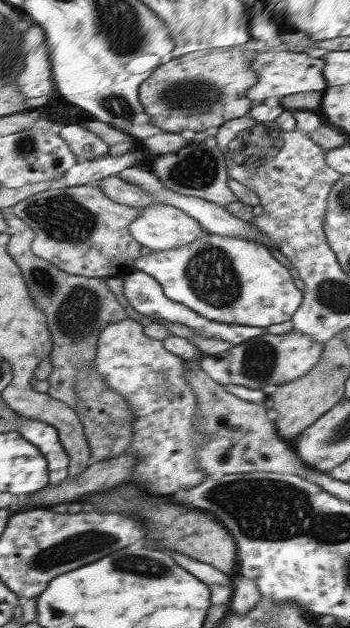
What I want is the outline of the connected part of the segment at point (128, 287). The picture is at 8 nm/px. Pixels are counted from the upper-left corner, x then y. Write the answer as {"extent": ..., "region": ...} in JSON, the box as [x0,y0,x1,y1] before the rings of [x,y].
{"extent":[124,270,265,345],"region":[[[137,270],[131,273],[124,279],[124,295],[126,300],[139,314],[147,315],[147,317],[154,317],[157,319],[163,319],[169,321],[169,323],[182,323],[185,326],[189,326],[205,334],[205,336],[222,339],[222,341],[229,341],[231,345],[239,345],[247,339],[256,338],[257,335],[263,335],[265,329],[262,327],[243,327],[243,325],[227,325],[227,323],[217,323],[217,321],[211,321],[203,315],[199,315],[197,311],[193,311],[193,308],[187,307],[184,303],[179,303],[169,299],[169,296],[164,292],[164,287],[154,279],[147,272]]]}

